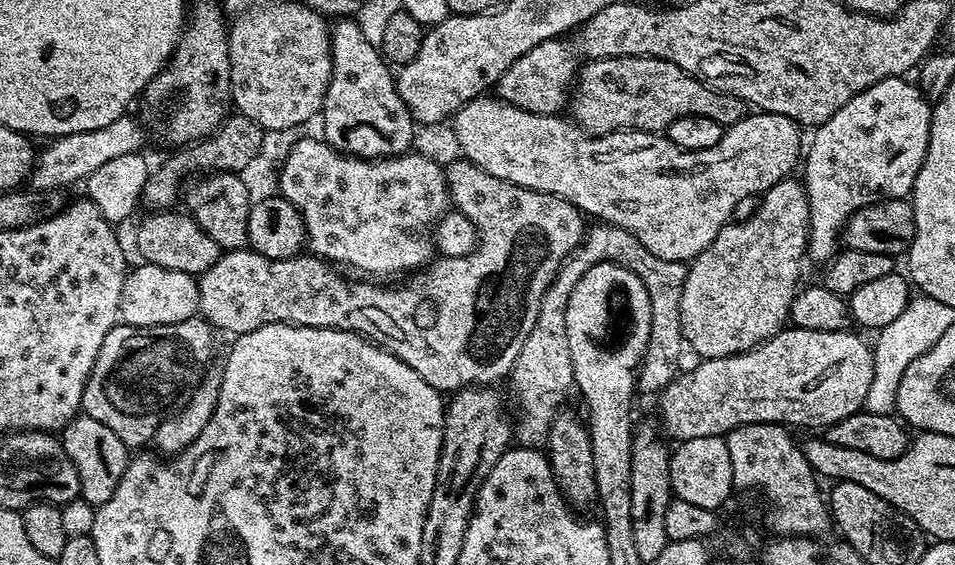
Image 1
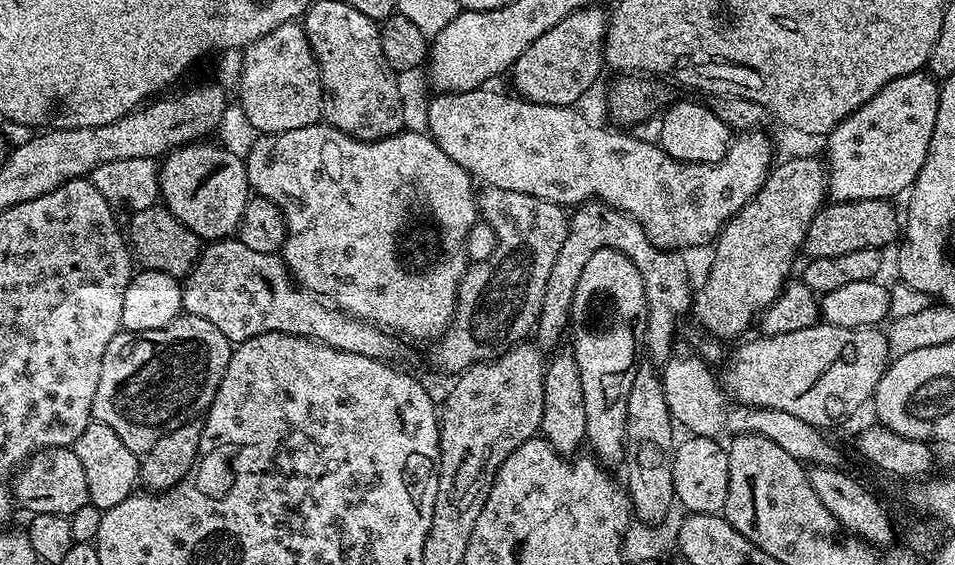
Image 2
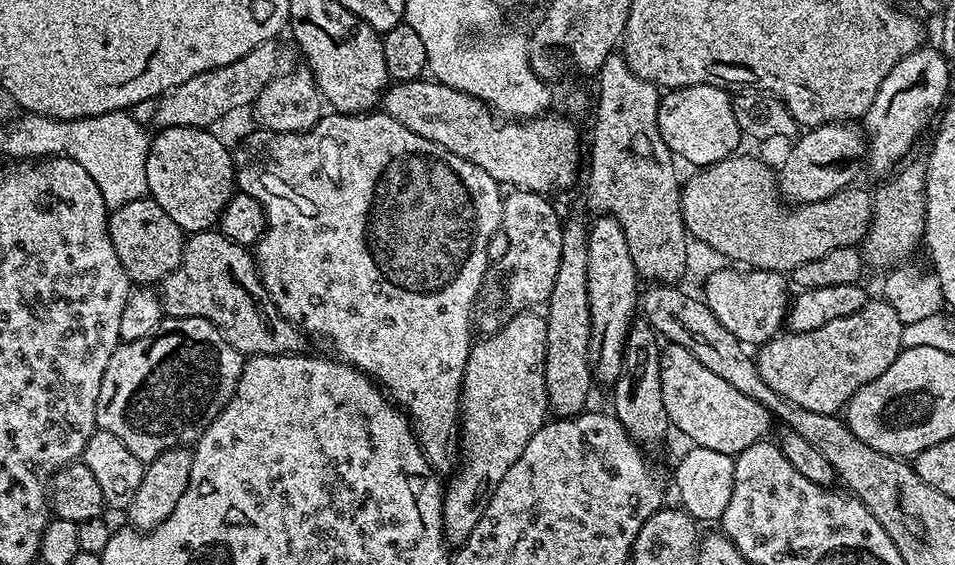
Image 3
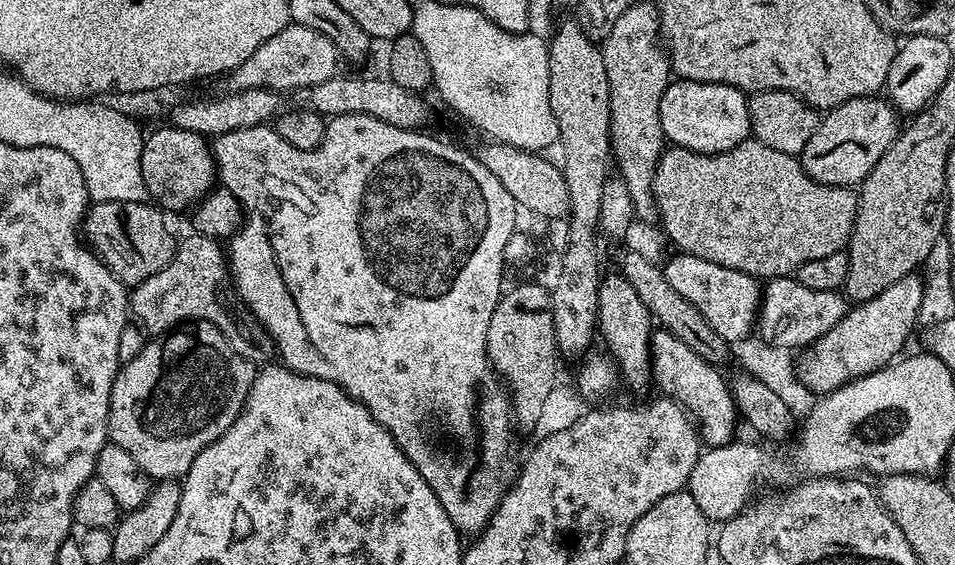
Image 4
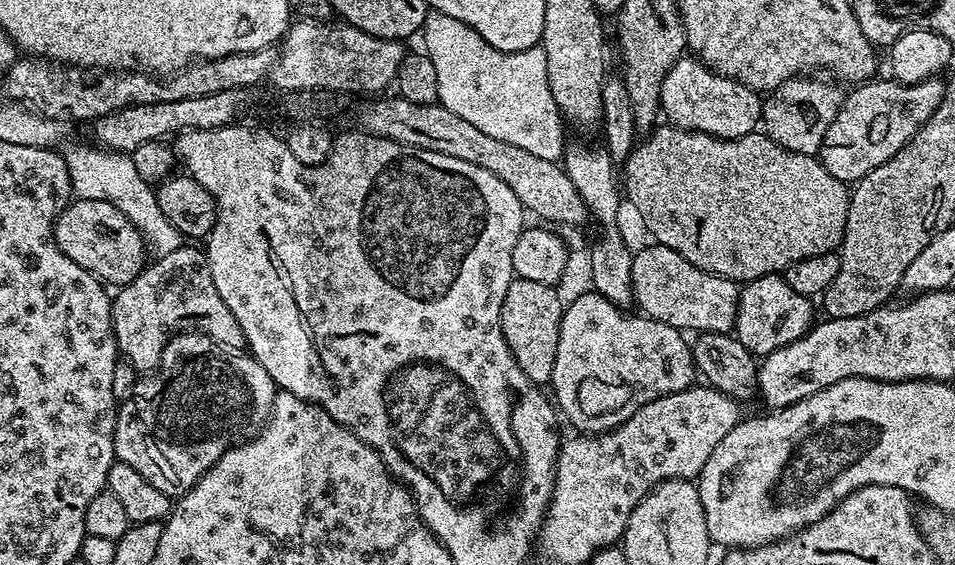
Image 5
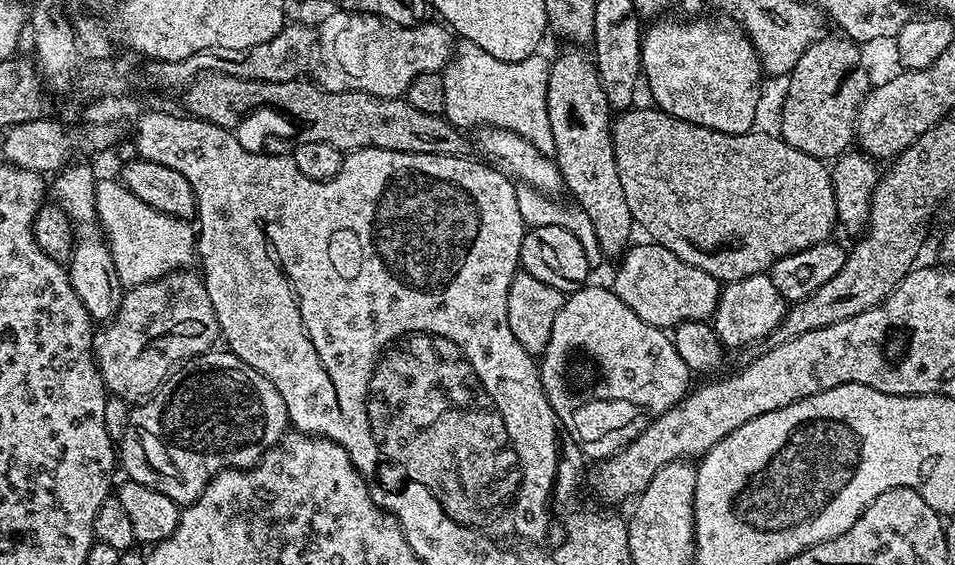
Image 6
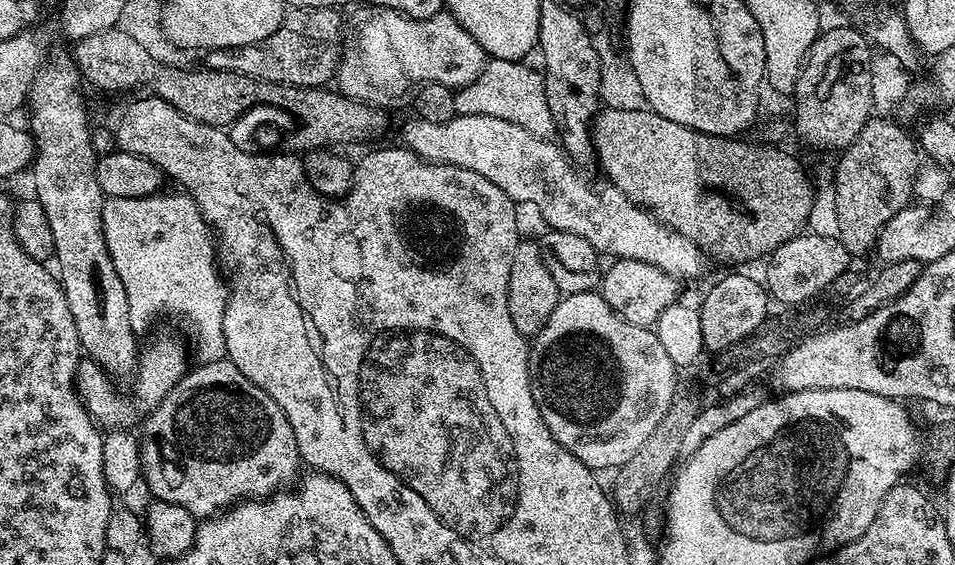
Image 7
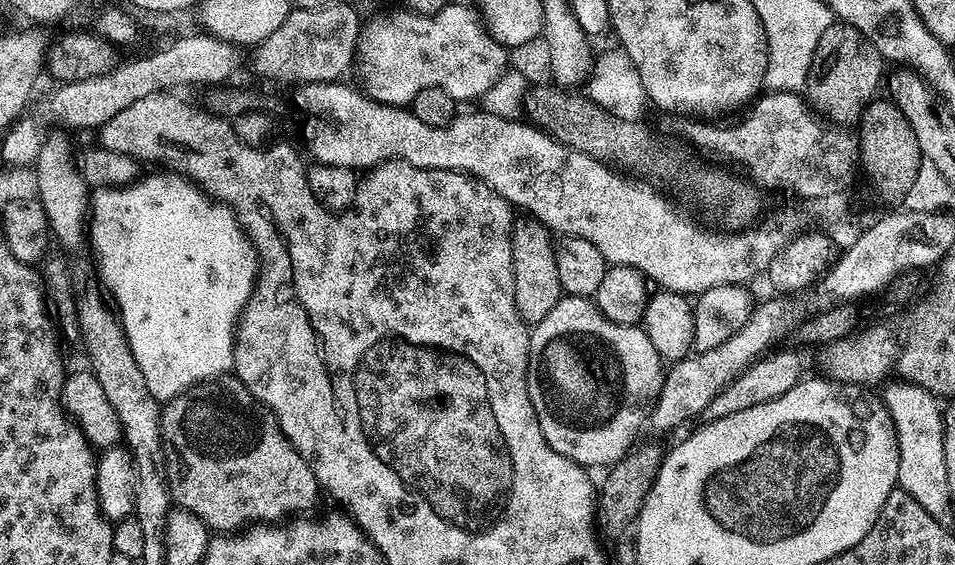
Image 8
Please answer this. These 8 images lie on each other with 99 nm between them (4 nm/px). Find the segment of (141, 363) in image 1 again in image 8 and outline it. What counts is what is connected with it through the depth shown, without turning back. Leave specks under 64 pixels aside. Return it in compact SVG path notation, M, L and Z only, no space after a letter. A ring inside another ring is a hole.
M235 378L228 379L223 382L213 383L211 387L204 390L209 390L209 392L204 392L201 396L192 396L196 394L176 396L175 399L169 400L163 405L160 413L160 426L164 434L164 443L171 459L174 461L174 466L169 467L168 470L168 487L172 489L173 501L184 512L189 512L198 518L202 518L202 522L206 527L216 534L236 534L249 526L259 525L261 522L268 526L275 525L277 522L283 521L280 520L283 516L296 516L299 512L310 511L315 506L316 499L322 496L322 489L316 480L316 476L310 470L308 463L302 458L302 454L298 454L298 450L294 450L294 446L278 426L276 415L273 414L272 409L264 404L259 404L254 398L254 394L250 394L248 387L240 383L239 380Z

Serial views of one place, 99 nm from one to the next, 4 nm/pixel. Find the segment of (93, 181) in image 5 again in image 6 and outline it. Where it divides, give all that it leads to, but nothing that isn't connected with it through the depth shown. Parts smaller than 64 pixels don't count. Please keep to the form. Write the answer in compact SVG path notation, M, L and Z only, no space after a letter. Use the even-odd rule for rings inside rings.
M101 179L96 186L96 214L98 223L108 241L108 249L112 252L114 266L120 271L120 282L124 286L145 284L148 280L157 280L167 272L179 272L187 269L197 255L197 233L193 225L186 220L179 220L173 216L162 214L154 210L154 206L146 206L142 198L134 198L130 190L126 190L119 179Z

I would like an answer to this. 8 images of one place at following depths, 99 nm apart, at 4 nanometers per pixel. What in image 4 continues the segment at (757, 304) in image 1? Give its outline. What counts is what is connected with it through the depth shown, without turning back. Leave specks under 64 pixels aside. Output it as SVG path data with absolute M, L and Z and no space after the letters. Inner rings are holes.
M879 95L854 98L850 102L842 102L837 108L827 109L810 142L806 142L798 157L804 173L820 184L839 188L863 184L870 170L874 170L878 158L882 158L882 154L886 154L888 147L895 142L898 135L896 119L896 109Z

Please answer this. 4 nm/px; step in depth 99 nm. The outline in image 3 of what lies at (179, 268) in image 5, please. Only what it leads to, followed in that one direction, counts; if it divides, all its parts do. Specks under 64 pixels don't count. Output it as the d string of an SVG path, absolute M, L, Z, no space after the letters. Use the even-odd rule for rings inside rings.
M219 230L194 232L185 239L180 264L158 288L160 303L169 317L206 318L245 357L286 356L309 351L309 337L274 306L256 271L253 253L230 242Z

